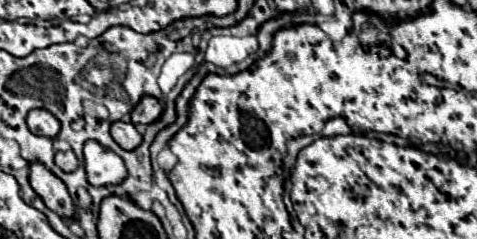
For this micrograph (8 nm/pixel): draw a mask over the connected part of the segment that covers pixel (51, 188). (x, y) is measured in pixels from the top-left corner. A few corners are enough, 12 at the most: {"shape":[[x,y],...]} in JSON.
{"shape":[[30,166],[30,184],[52,212],[74,220],[66,186],[46,166]]}

